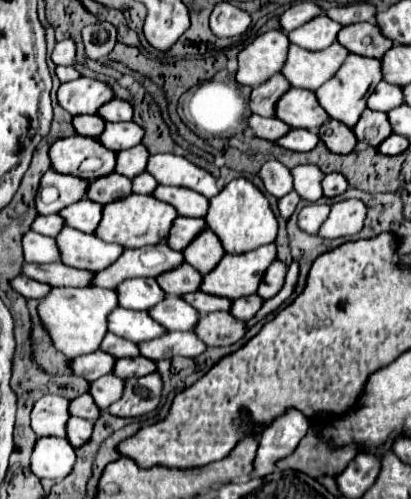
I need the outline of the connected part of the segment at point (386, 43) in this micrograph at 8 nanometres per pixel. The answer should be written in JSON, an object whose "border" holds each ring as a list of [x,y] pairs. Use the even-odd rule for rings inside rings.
{"border":[[[354,23],[340,29],[336,41],[354,55],[380,59],[394,43],[386,39],[374,23]]]}

